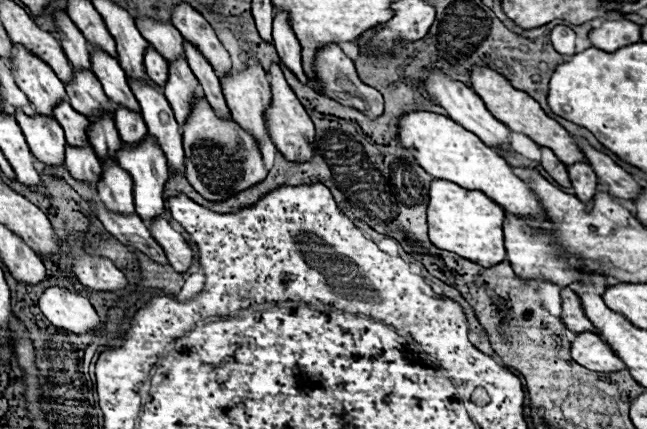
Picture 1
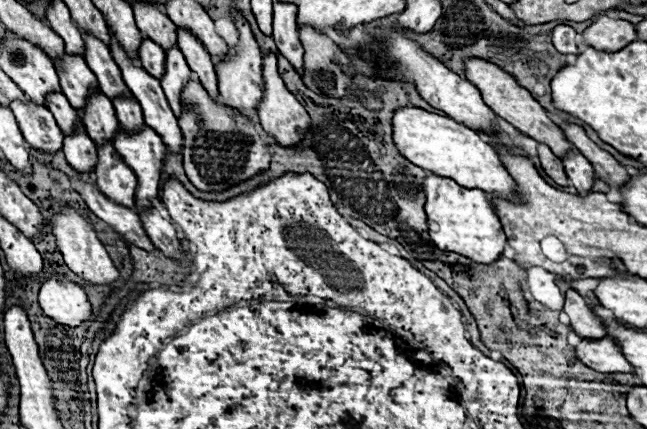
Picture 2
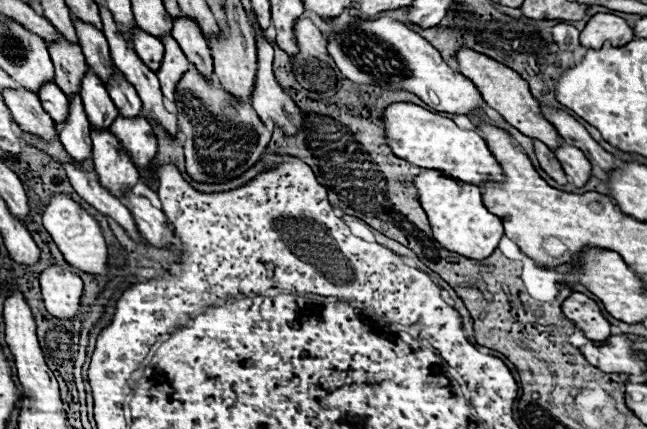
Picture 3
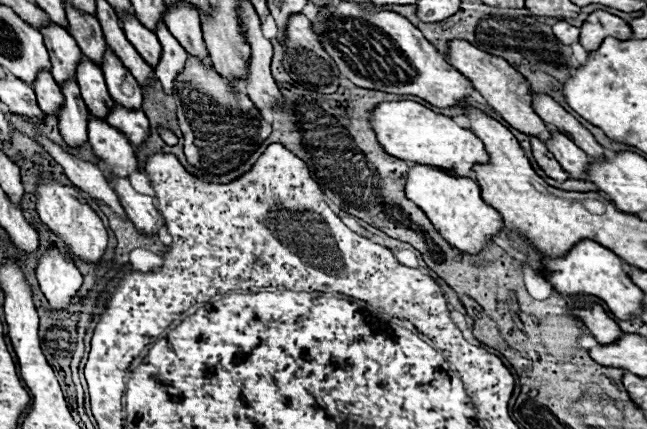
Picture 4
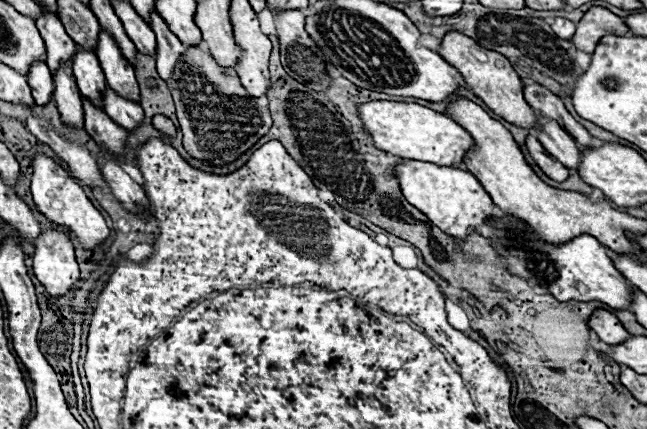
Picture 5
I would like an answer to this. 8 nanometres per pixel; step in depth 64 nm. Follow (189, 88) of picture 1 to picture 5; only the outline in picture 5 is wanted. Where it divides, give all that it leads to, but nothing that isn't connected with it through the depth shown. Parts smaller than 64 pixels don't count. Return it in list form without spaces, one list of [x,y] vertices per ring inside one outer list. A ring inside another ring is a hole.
[[[158,12],[150,14],[150,28],[156,34],[158,50],[156,50],[156,62],[158,62],[158,74],[162,80],[168,80],[172,74],[172,68],[176,66],[180,54],[184,54],[184,44],[168,30],[166,22],[160,18]]]

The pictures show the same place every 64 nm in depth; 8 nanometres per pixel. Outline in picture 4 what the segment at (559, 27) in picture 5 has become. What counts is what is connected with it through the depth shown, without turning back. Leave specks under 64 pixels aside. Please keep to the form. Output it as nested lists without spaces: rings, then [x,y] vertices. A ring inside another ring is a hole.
[[[560,20],[560,22],[556,22],[556,24],[552,26],[552,30],[554,30],[556,38],[558,38],[562,44],[574,44],[574,42],[578,42],[580,28],[576,28],[576,26],[568,24],[566,20]]]

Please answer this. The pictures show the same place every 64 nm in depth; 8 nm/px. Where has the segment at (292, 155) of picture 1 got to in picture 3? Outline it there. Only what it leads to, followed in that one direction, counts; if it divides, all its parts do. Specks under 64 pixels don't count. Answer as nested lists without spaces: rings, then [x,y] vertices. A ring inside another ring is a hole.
[[[254,24],[254,34],[256,34],[256,50],[258,50],[256,54],[258,68],[256,68],[256,84],[254,84],[250,102],[264,122],[270,118],[276,124],[280,124],[286,134],[298,132],[300,124],[304,122],[304,114],[292,102],[292,98],[284,94],[278,80],[274,78],[274,72],[272,72],[274,50],[262,36],[262,30],[258,24]]]

